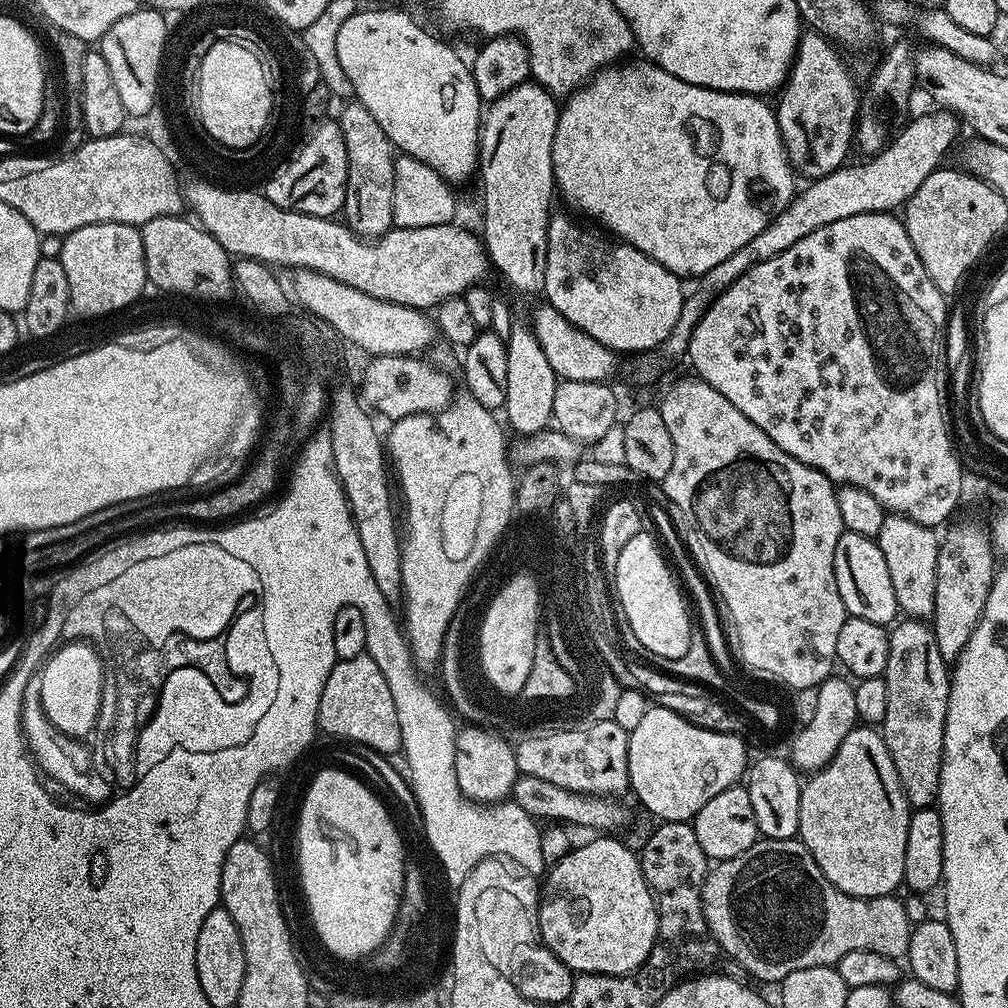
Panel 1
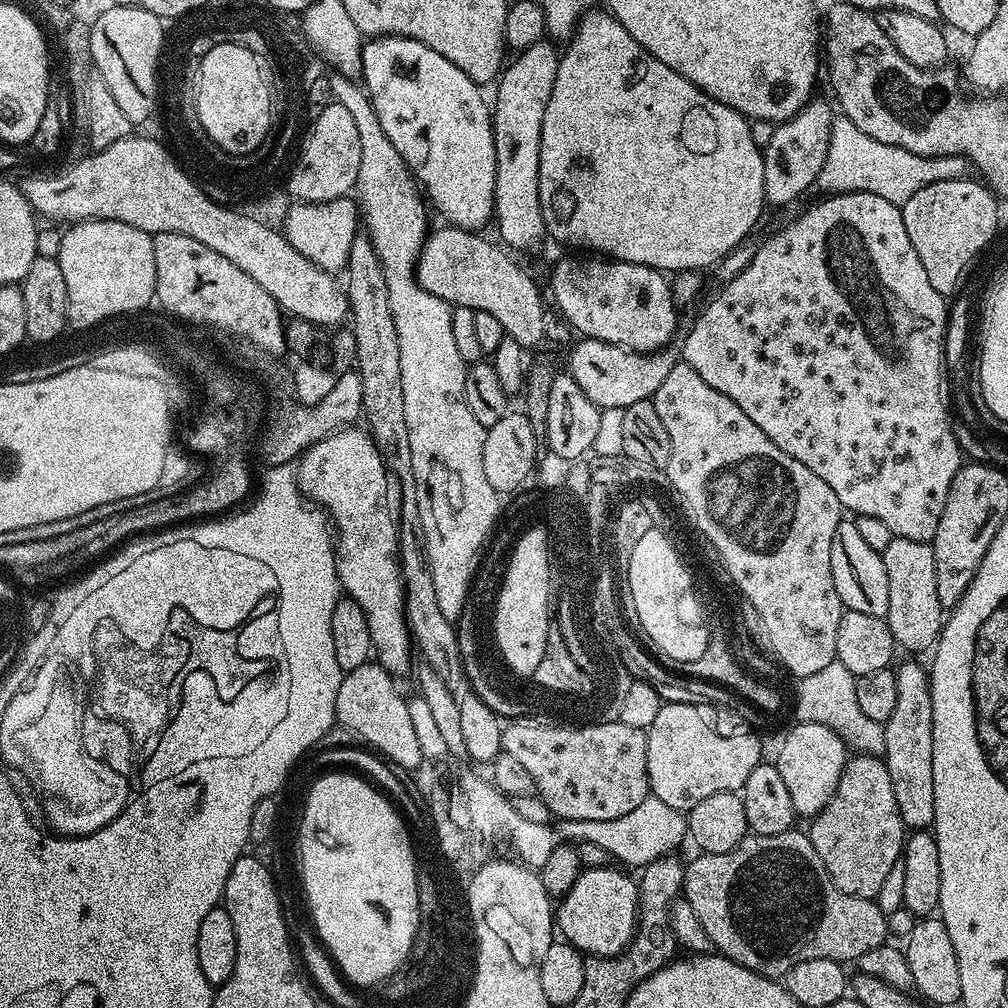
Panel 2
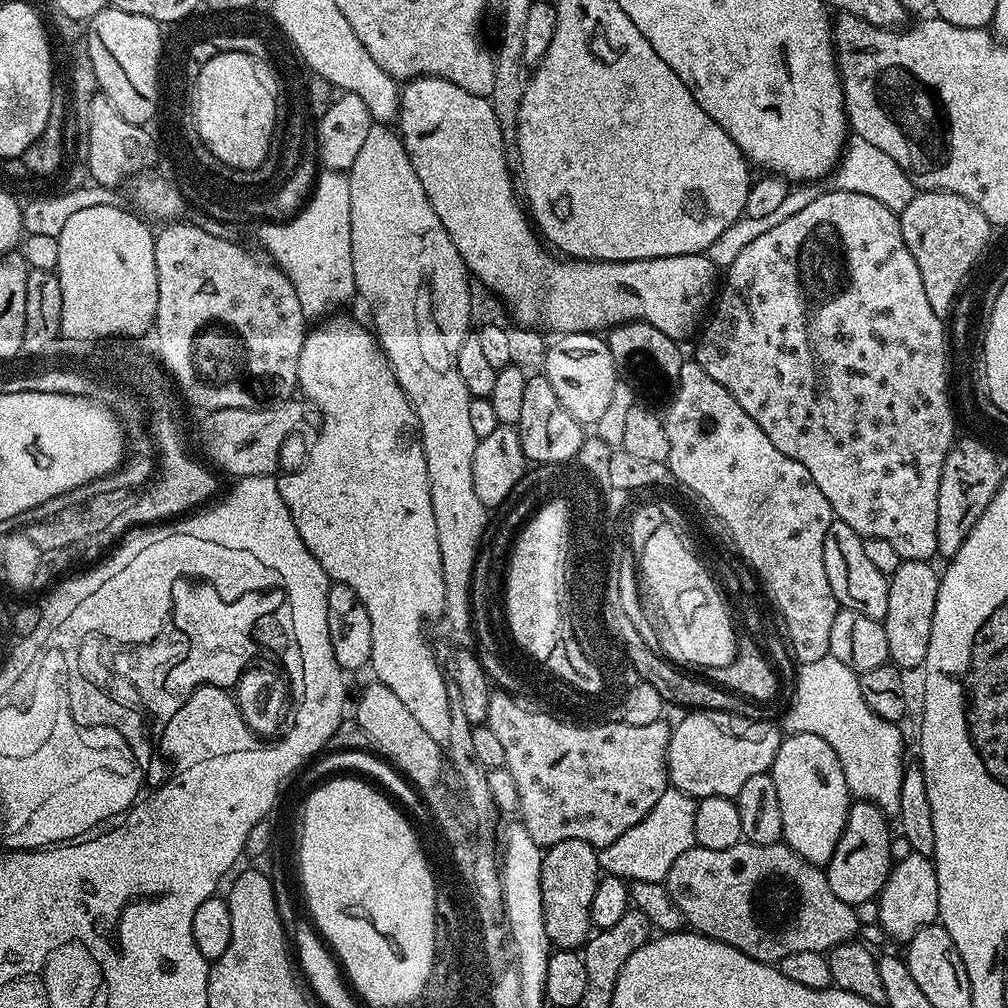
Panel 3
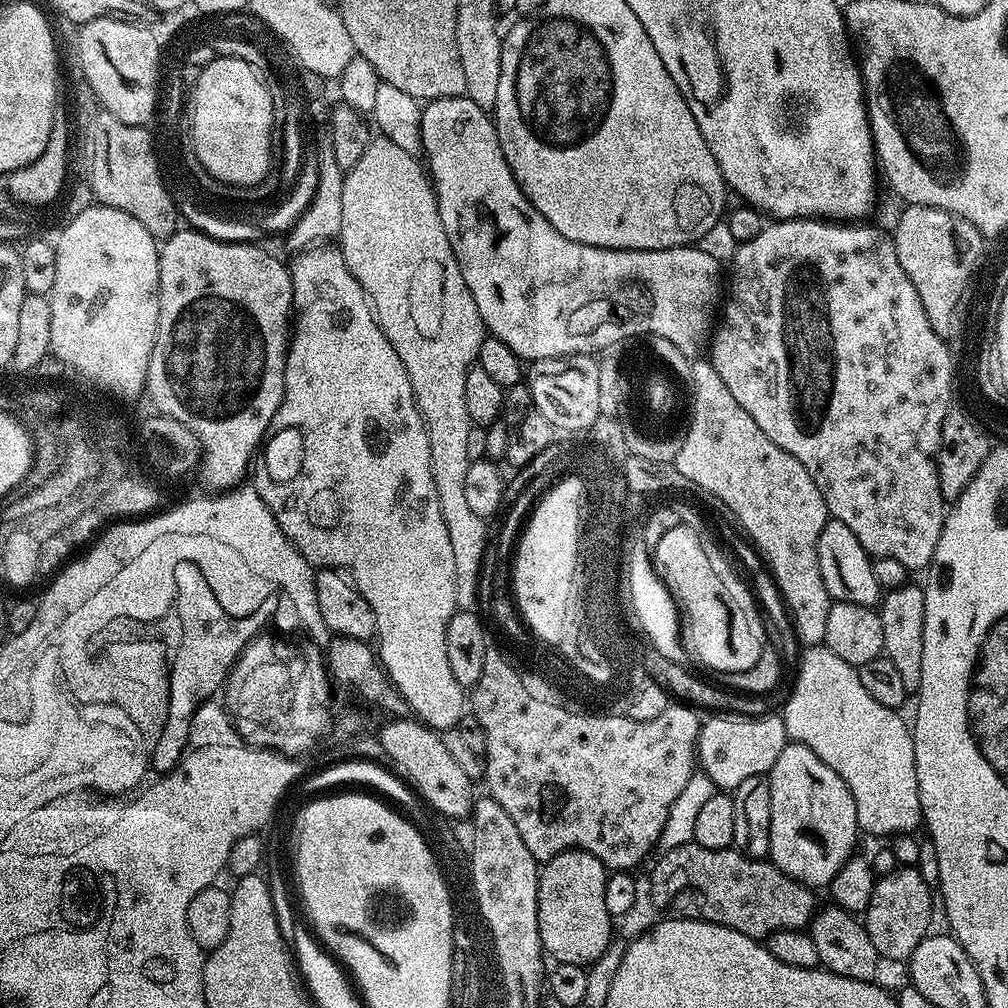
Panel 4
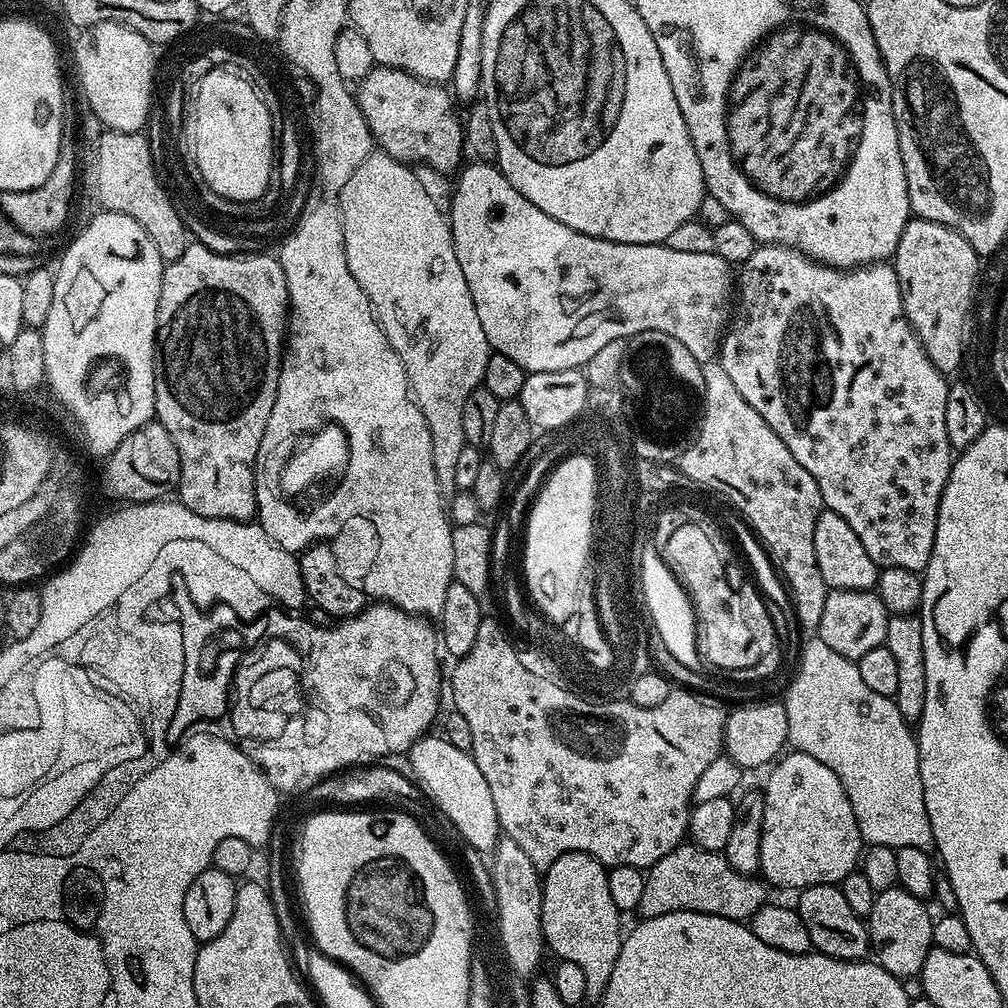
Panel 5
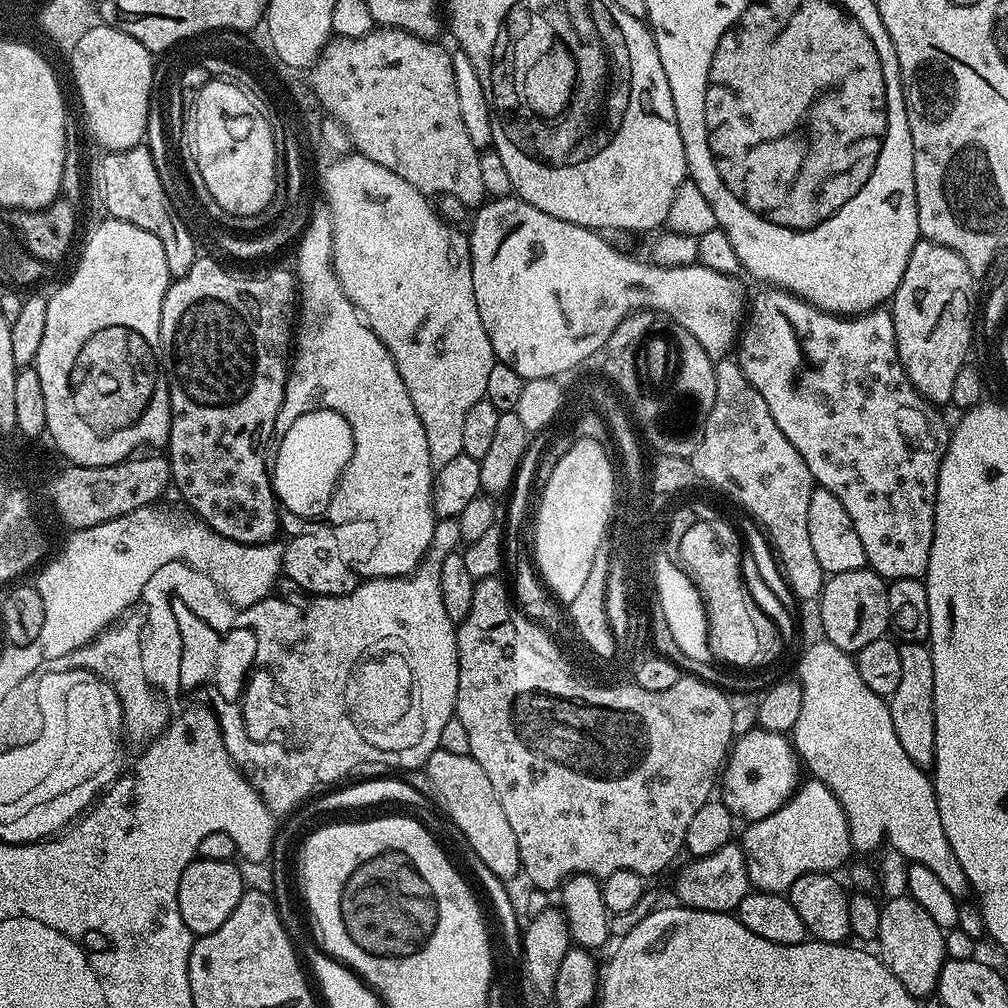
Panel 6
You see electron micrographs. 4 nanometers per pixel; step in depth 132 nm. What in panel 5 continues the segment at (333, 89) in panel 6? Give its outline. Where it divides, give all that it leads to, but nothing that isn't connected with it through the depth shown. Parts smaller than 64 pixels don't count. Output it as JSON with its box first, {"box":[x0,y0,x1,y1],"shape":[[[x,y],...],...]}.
{"box":[354,66,466,174],"shape":[[[376,66],[370,74],[366,74],[364,80],[359,81],[354,95],[370,126],[375,147],[379,151],[393,156],[396,160],[403,160],[409,166],[425,164],[445,174],[455,173],[461,167],[465,159],[463,156],[466,156],[464,126],[461,117],[458,118],[452,113],[454,97],[447,87],[431,80],[419,80],[417,76],[397,68]]]}

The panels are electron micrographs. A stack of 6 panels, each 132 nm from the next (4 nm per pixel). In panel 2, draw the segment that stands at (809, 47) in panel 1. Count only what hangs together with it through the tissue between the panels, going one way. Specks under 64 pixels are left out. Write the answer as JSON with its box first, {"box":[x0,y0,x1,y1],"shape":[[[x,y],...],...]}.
{"box":[763,98,834,205],"shape":[[[813,98],[805,104],[804,109],[795,112],[789,120],[781,120],[775,125],[768,145],[763,145],[764,153],[764,199],[769,205],[792,204],[804,191],[815,185],[818,174],[822,170],[822,162],[826,162],[826,150],[830,146],[830,132],[834,119],[834,108],[831,103]]]}

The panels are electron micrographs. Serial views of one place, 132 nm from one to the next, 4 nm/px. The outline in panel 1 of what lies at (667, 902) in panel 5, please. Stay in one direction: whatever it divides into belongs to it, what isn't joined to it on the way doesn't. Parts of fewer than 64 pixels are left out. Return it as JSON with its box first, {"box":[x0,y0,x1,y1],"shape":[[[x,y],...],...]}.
{"box":[700,838,914,982],"shape":[[[760,838],[750,850],[713,863],[700,897],[721,953],[744,967],[753,981],[779,982],[794,970],[834,966],[850,950],[874,950],[899,961],[908,955],[914,927],[895,895],[863,900],[838,890],[818,870],[818,862],[799,838]]]}

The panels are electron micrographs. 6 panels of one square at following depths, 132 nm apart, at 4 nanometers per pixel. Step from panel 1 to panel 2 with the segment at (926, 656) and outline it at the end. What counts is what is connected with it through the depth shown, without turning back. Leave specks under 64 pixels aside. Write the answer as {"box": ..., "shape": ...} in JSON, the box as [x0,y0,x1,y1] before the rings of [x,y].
{"box":[882,664,934,830],"shape":[[[904,664],[895,669],[898,678],[898,702],[894,714],[884,723],[884,750],[882,759],[890,774],[890,786],[894,786],[894,802],[898,802],[898,814],[905,829],[928,830],[934,822],[934,702],[929,673],[920,664]]]}

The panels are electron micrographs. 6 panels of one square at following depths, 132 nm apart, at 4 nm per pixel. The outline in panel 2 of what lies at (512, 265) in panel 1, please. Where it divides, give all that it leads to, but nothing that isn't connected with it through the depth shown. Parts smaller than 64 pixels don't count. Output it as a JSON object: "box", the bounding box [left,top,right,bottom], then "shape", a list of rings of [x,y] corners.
{"box":[491,38,560,252],"shape":[[[545,38],[525,52],[515,53],[507,67],[501,71],[495,85],[496,104],[494,100],[491,109],[496,151],[494,225],[500,231],[499,239],[509,249],[517,248],[520,252],[538,247],[540,239],[546,236],[538,194],[538,166],[542,146],[542,118],[546,114],[546,102],[550,102],[550,90],[554,90],[554,78],[558,74],[559,65],[560,52],[557,45]]]}

